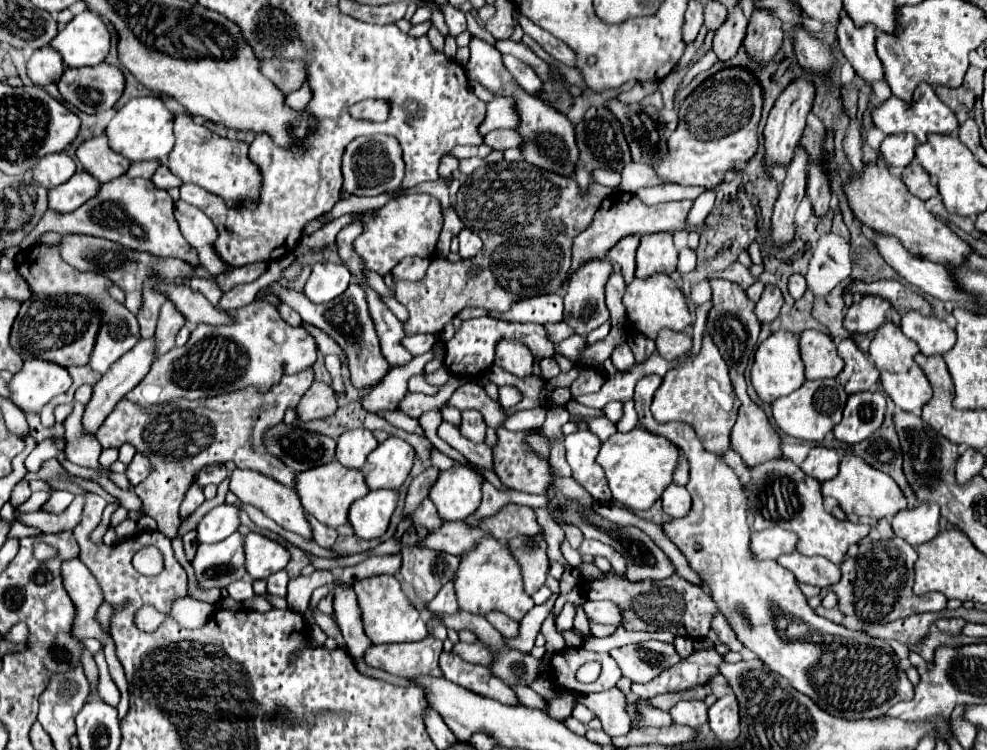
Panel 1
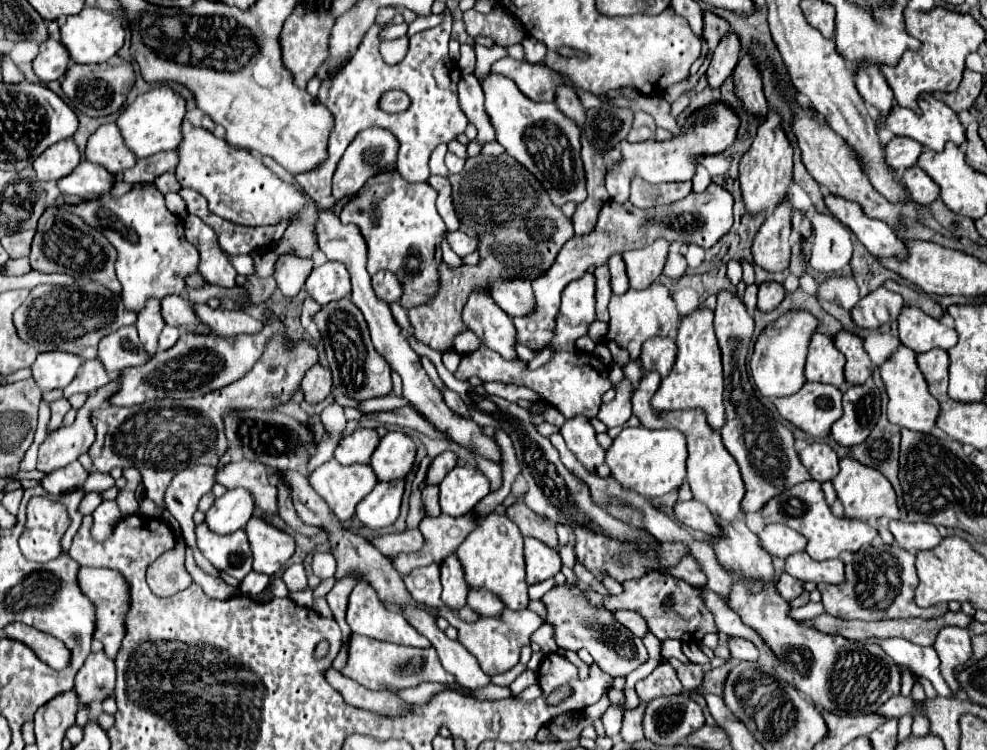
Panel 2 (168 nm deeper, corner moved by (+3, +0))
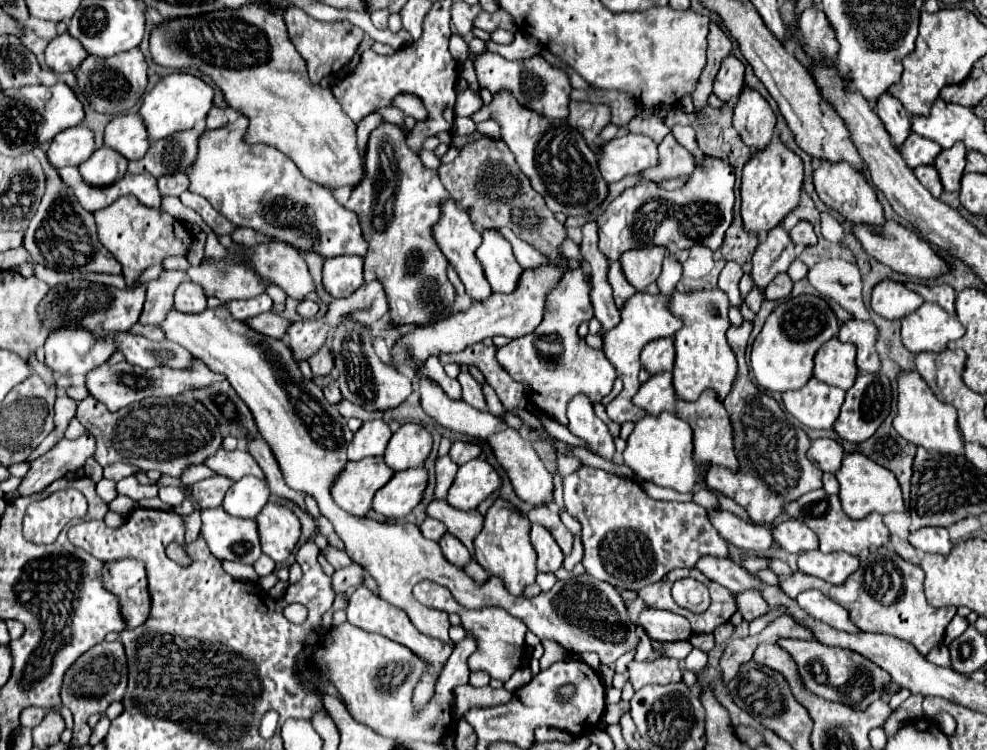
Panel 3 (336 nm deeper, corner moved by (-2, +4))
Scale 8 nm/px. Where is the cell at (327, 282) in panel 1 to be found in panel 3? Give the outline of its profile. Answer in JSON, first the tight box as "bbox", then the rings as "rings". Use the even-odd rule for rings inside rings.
{"bbox":[324,255,362,299],"rings":[[[340,255],[324,261],[324,289],[334,299],[354,293],[362,283],[362,257]]]}

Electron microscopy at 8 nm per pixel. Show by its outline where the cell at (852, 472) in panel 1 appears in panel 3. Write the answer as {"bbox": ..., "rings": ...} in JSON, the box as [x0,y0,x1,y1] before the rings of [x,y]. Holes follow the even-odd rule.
{"bbox":[836,453,904,519],"rings":[[[850,453],[844,457],[840,471],[836,473],[836,479],[840,483],[840,501],[844,511],[852,519],[862,519],[868,513],[890,513],[890,511],[904,511],[902,491],[896,481],[896,475],[888,471],[886,467],[870,461],[862,453]]]}

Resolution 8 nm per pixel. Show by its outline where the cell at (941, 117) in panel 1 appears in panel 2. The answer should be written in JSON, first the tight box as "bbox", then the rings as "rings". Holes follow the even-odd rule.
{"bbox":[887,95,965,151],"rings":[[[925,95],[925,97],[921,97],[919,107],[921,107],[921,115],[915,115],[911,109],[903,109],[897,105],[893,109],[893,113],[887,117],[887,127],[895,135],[911,137],[911,139],[919,141],[921,145],[925,145],[927,149],[933,149],[933,151],[941,151],[947,141],[953,141],[955,145],[965,143],[965,127],[959,123],[957,113],[953,109],[949,109],[943,101],[935,99],[933,95]]]}

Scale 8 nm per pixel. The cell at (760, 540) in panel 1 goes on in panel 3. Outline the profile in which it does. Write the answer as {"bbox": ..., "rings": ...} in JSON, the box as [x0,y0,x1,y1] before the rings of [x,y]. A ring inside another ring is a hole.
{"bbox":[772,519,818,553],"rings":[[[796,519],[784,521],[772,527],[774,545],[786,549],[788,553],[804,553],[810,549],[818,549],[818,537],[806,525]]]}

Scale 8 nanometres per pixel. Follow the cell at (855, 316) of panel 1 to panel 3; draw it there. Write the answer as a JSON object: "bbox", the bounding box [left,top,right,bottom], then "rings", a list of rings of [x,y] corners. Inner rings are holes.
{"bbox":[870,281,924,319],"rings":[[[880,281],[872,291],[870,307],[884,319],[902,319],[924,303],[918,293],[896,281]]]}

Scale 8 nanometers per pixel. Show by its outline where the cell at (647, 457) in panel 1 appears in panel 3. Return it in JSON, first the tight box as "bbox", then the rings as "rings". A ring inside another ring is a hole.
{"bbox":[622,413,696,493],"rings":[[[662,413],[658,417],[646,415],[640,419],[626,441],[626,449],[622,453],[624,465],[628,465],[636,477],[642,481],[650,481],[660,487],[670,487],[680,493],[690,493],[696,483],[696,467],[692,461],[692,429],[678,415]]]}

